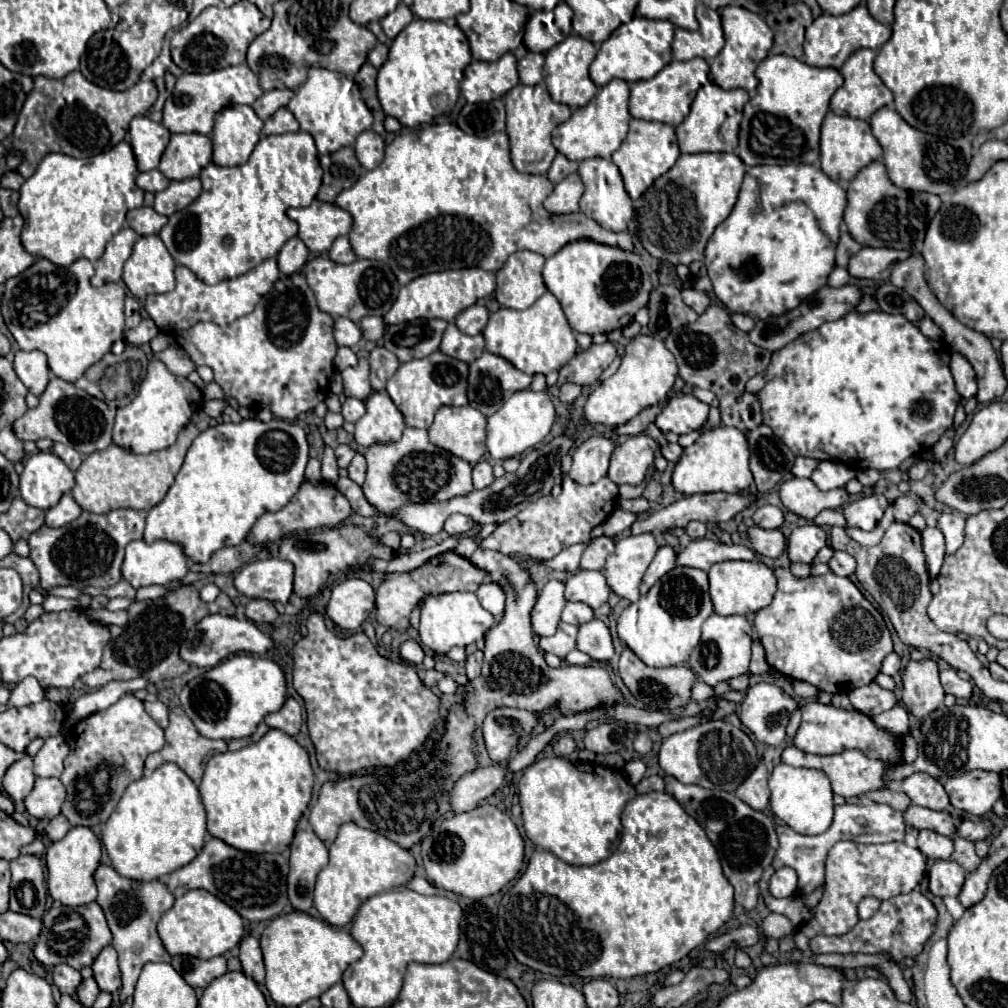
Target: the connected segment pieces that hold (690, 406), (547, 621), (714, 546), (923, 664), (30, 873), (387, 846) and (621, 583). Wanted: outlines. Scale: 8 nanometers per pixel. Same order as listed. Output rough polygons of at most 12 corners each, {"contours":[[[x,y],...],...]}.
{"contours":[[[672,398],[656,418],[662,432],[678,436],[706,422],[708,404]],[[550,580],[532,610],[532,630],[552,636],[566,606],[564,582]],[[708,538],[692,540],[676,566],[710,570],[716,562],[754,560],[754,550]],[[908,662],[902,702],[918,720],[944,702],[938,662]],[[42,860],[10,862],[10,910],[42,918],[46,910]],[[346,822],[318,872],[314,906],[346,926],[358,906],[412,880],[416,860]],[[650,534],[618,540],[604,576],[612,592],[640,598],[658,544]]]}

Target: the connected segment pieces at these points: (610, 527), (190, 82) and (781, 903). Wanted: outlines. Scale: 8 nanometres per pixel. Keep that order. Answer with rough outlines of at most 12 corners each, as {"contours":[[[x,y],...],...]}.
{"contours":[[[616,508],[592,538],[616,536],[632,526],[638,516]],[[246,66],[184,72],[162,126],[210,134],[228,104],[262,94]],[[774,868],[760,880],[768,910],[784,914],[794,926],[810,918],[802,898],[774,898],[768,892]]]}

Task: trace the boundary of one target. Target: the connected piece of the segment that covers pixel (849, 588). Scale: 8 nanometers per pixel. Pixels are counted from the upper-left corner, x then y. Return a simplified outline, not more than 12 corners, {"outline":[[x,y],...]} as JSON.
{"outline":[[796,578],[754,628],[768,664],[830,694],[894,646],[850,578]]}

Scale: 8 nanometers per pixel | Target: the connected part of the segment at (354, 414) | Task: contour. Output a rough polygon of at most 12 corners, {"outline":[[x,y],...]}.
{"outline":[[346,398],[342,416],[346,422],[358,422],[366,414],[364,402]]}

